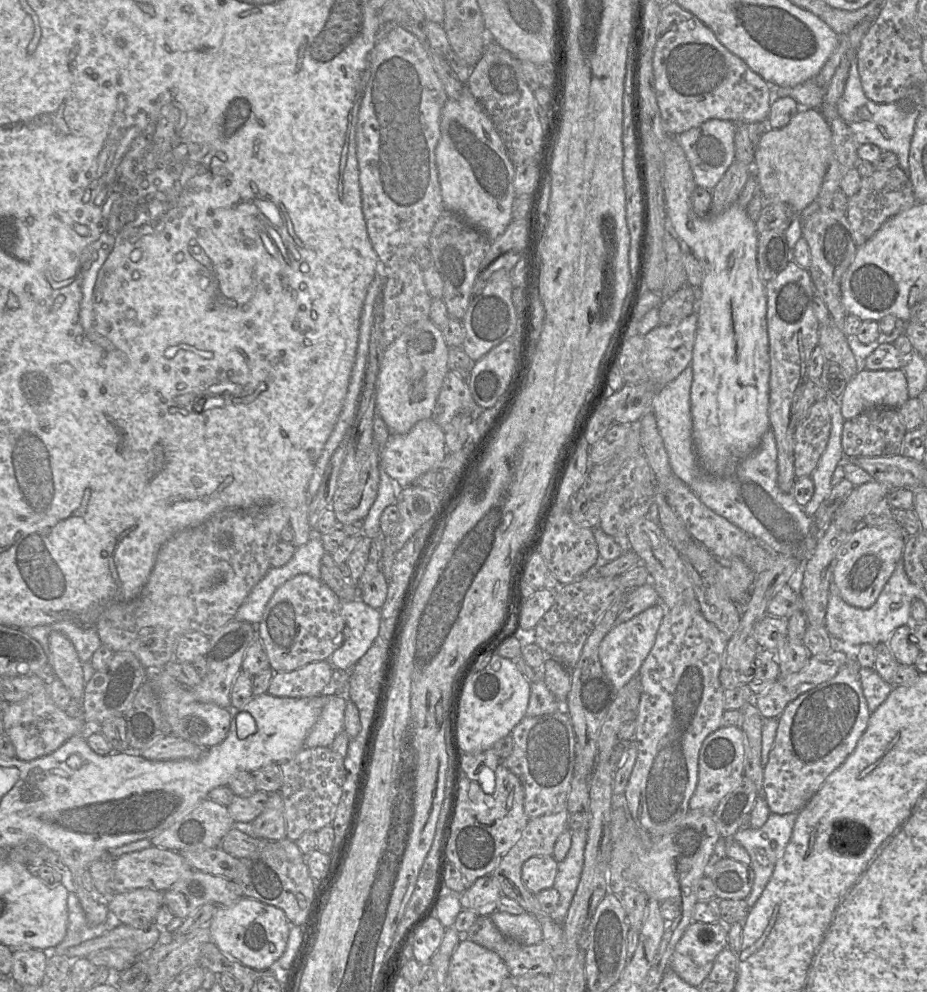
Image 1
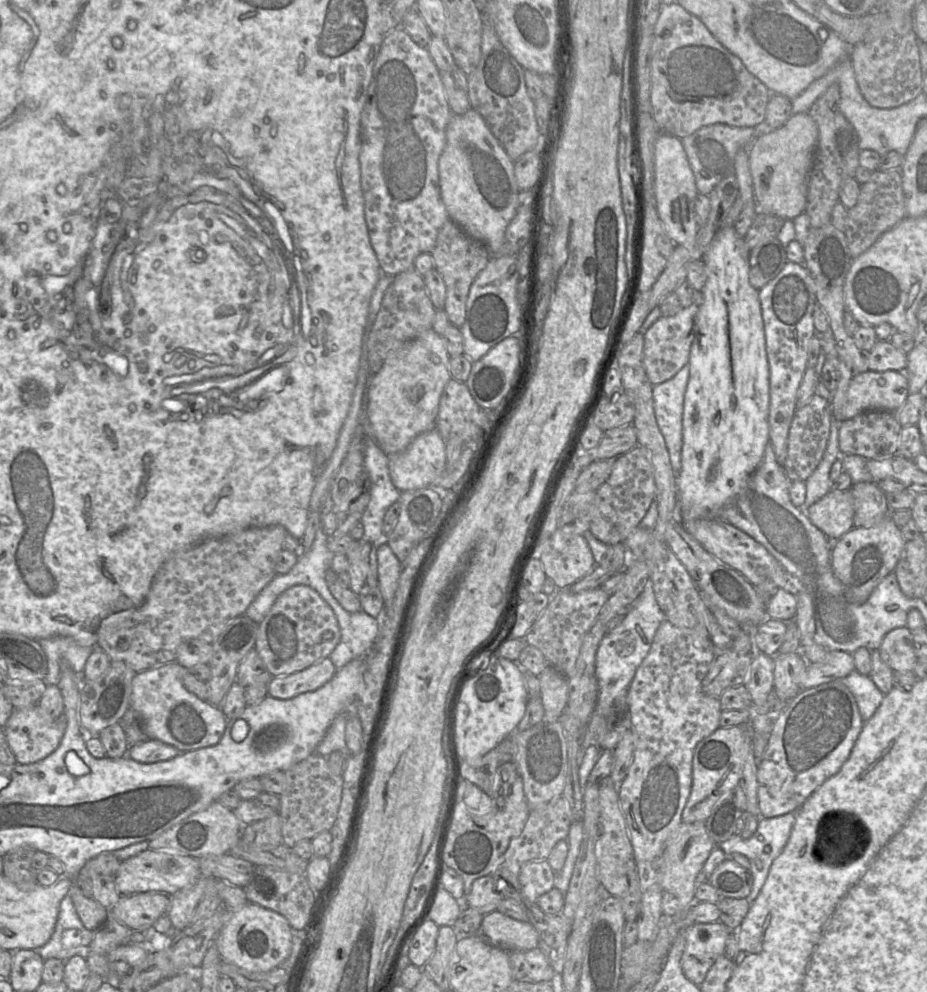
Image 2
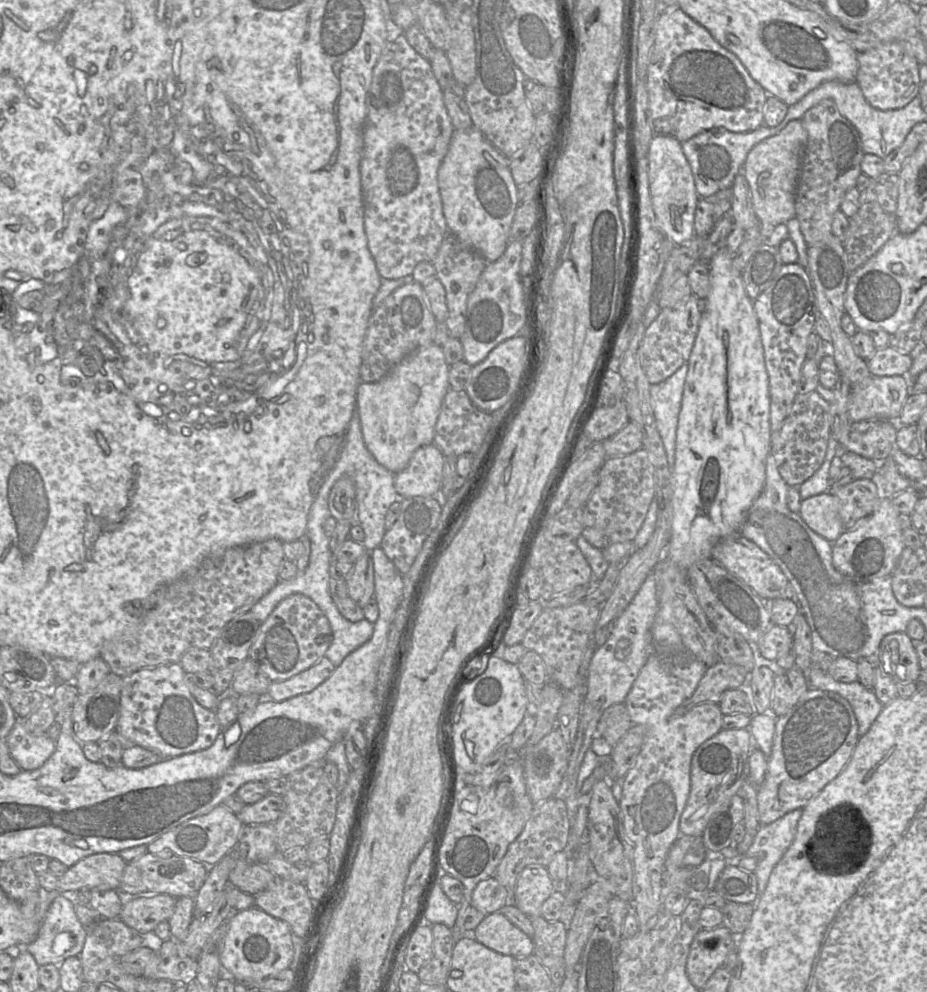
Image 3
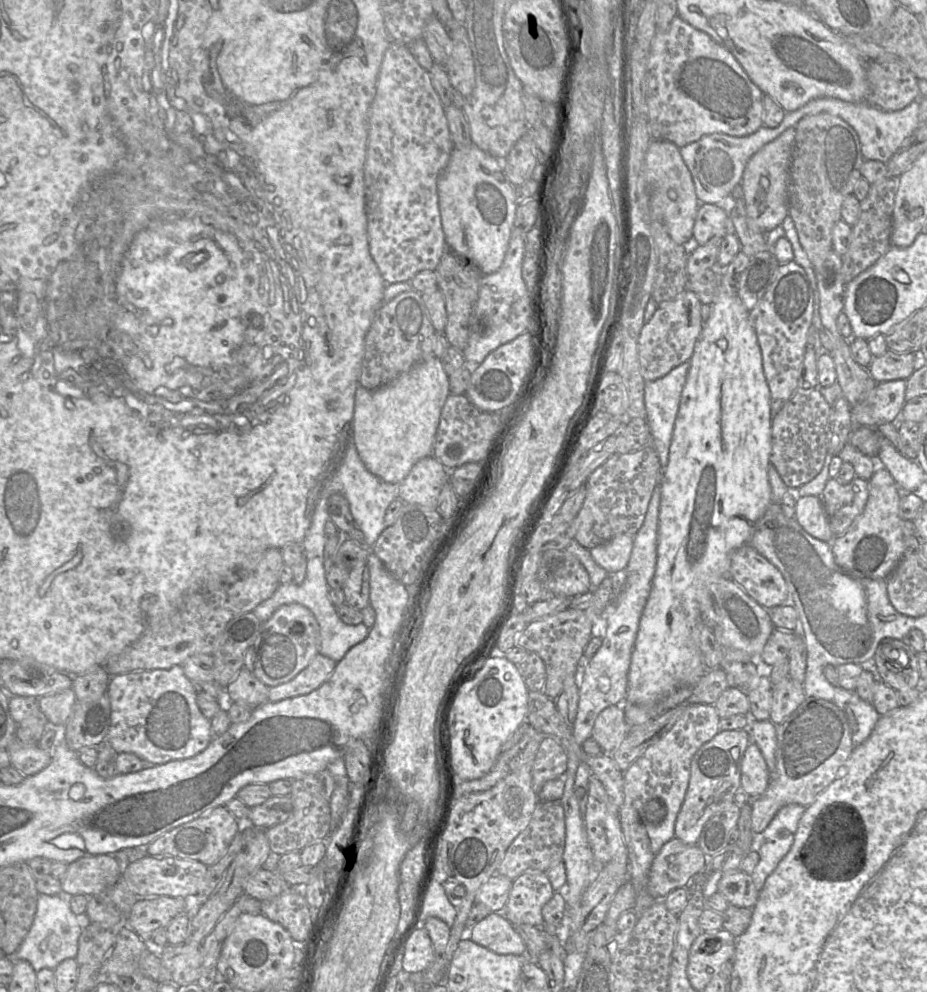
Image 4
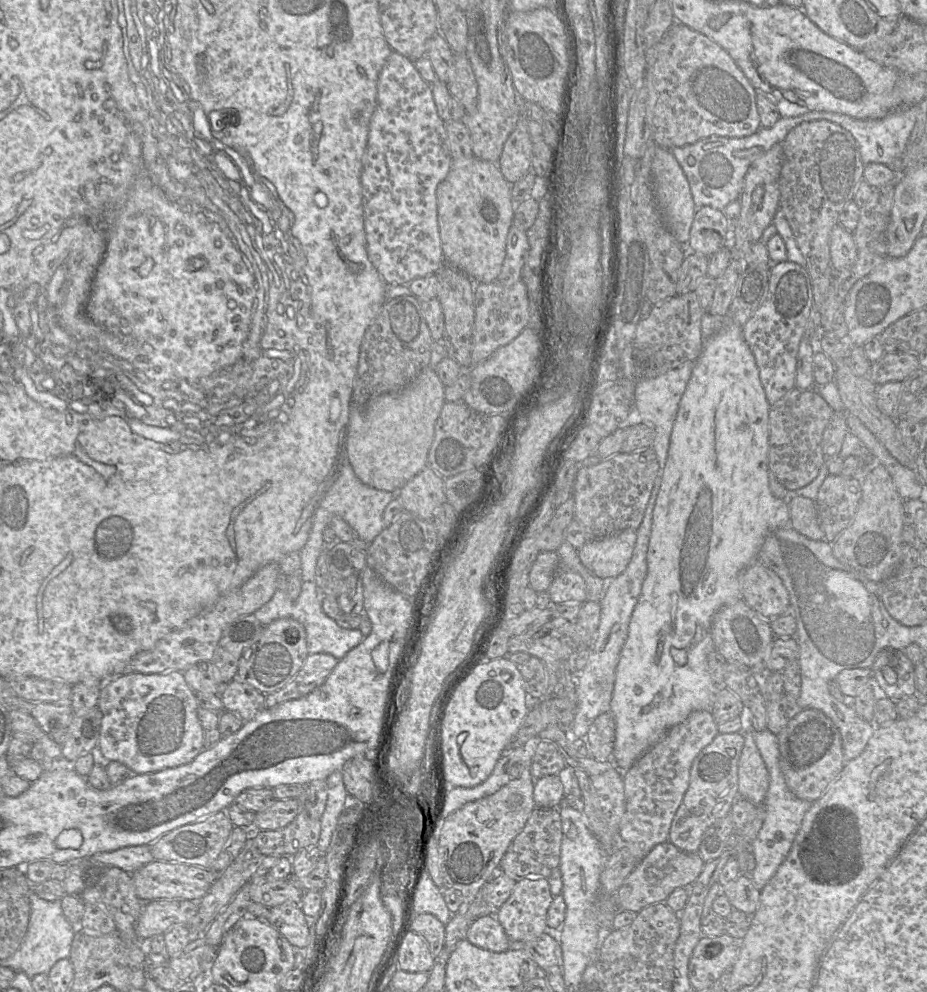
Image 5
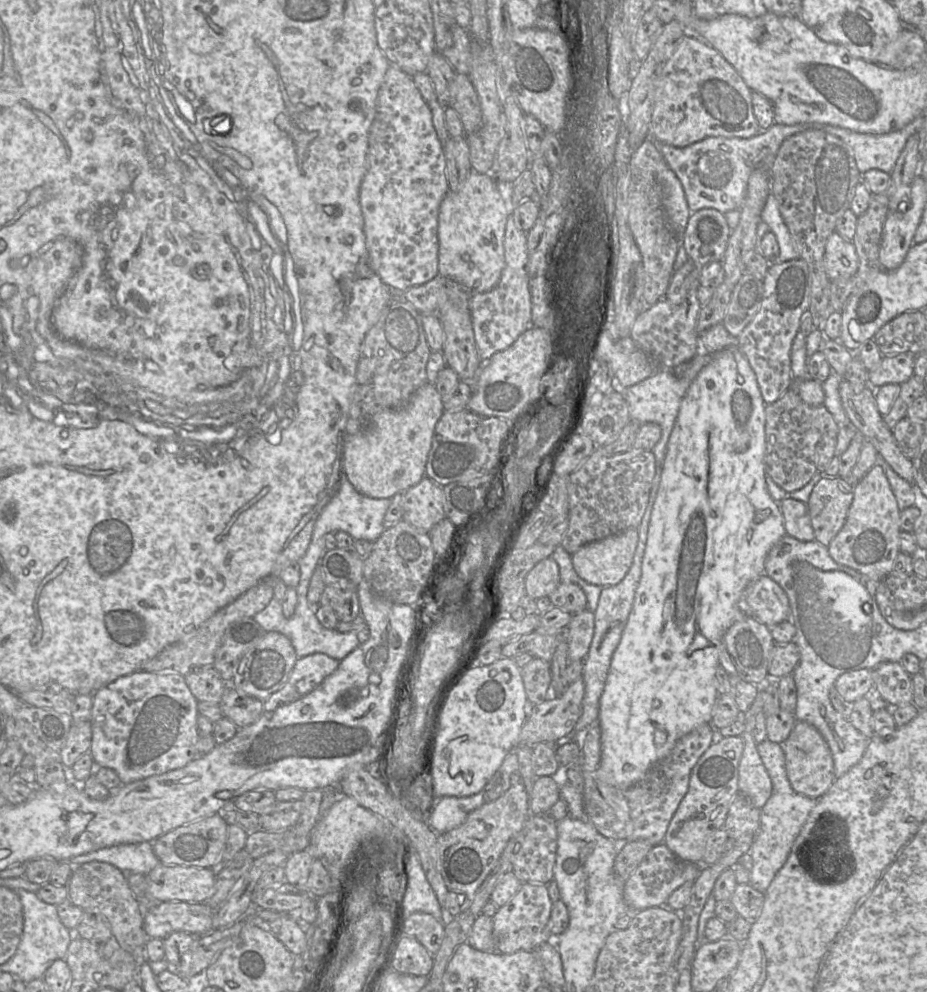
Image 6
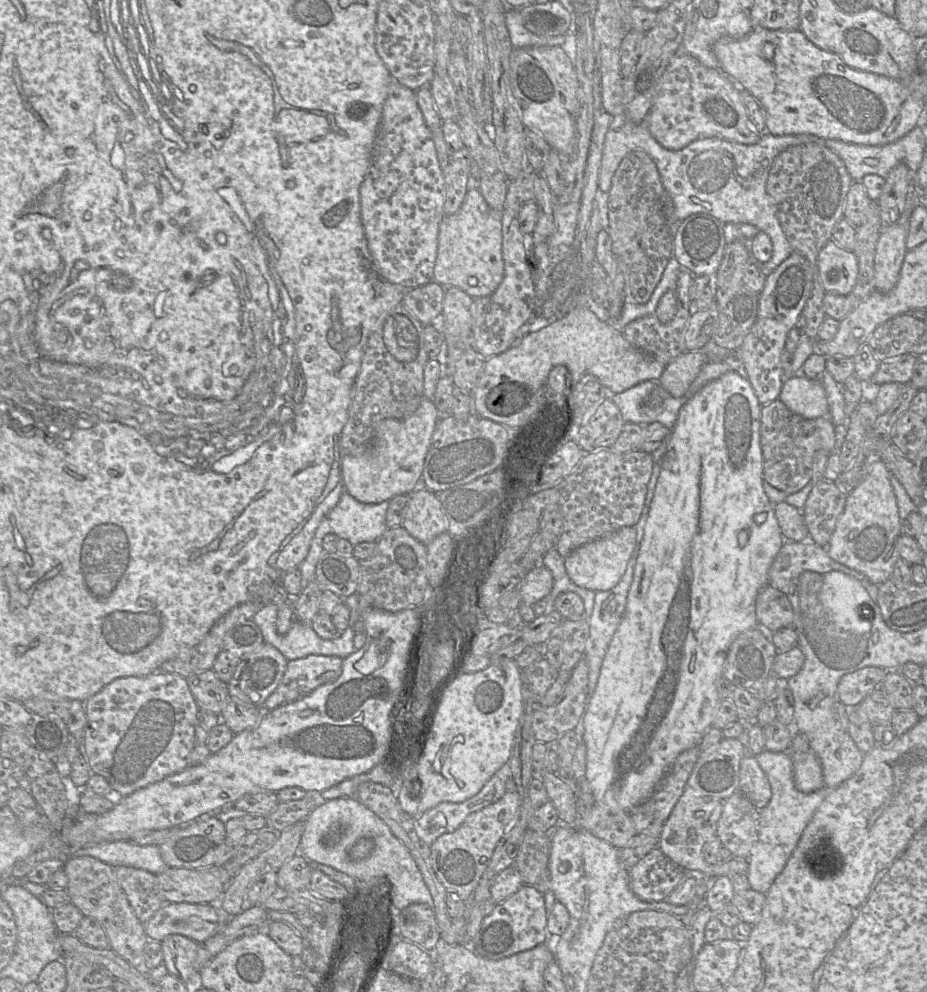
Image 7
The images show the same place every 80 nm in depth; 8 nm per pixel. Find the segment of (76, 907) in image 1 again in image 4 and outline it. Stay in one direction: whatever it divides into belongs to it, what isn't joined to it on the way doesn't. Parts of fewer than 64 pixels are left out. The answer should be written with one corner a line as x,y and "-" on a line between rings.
63,893
58,895
39,894
37,909
32,925
20,947
7,957
14,963
18,960
28,961
37,972
43,968
54,970
63,960
75,958
78,952
78,940
90,922
85,914
77,916
69,906
69,900

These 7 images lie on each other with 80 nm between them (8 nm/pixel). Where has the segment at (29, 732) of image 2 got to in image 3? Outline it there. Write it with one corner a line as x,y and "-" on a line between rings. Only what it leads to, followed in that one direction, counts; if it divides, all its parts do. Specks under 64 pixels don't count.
23,720
17,721
6,738
10,756
21,770
40,768
54,753
56,741
46,734
33,735
26,731

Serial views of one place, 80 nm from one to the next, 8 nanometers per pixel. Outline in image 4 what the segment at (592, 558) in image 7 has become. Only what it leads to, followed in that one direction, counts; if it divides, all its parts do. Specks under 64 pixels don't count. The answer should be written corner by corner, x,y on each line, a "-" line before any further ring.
621,534
589,551
593,560
609,575
615,574
626,568
633,549
633,541
634,536

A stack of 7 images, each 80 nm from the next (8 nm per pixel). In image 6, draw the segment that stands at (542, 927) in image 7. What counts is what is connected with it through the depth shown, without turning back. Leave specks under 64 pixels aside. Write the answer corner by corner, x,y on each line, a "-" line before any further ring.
522,883
517,893
506,904
499,907
492,917
494,951
503,954
520,950
532,951
541,943
549,941
553,935
548,928
552,905
546,884

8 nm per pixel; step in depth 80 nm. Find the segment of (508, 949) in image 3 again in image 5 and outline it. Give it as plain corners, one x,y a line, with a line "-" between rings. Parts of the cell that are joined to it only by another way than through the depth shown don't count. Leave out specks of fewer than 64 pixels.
496,913
475,919
466,937
473,945
493,952
503,952
511,947
511,941
496,918

